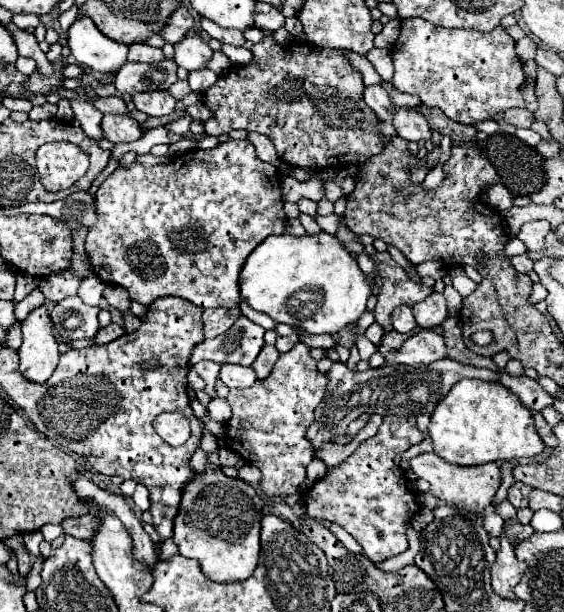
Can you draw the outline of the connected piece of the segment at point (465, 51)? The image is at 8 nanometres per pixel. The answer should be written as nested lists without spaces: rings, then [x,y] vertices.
[[[405,19],[401,21],[401,35],[391,49],[393,57],[393,85],[409,95],[417,95],[423,105],[441,109],[449,119],[473,125],[477,121],[491,119],[497,111],[507,111],[511,107],[525,107],[521,97],[521,87],[525,83],[521,61],[515,53],[515,41],[503,27],[479,33],[471,29],[443,29],[425,19]]]

